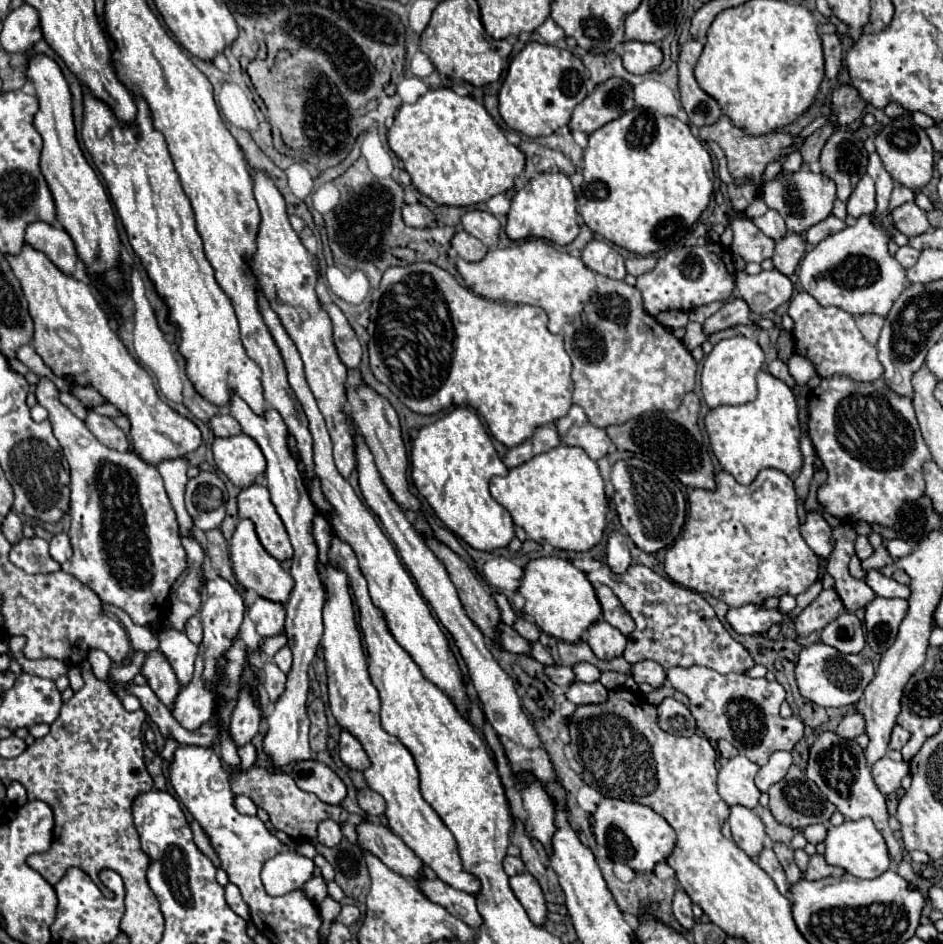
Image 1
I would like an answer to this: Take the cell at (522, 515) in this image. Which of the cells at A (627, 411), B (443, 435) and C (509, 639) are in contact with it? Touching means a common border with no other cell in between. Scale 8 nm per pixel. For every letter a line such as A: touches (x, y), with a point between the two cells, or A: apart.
A: apart
B: touches (496, 500)
C: apart

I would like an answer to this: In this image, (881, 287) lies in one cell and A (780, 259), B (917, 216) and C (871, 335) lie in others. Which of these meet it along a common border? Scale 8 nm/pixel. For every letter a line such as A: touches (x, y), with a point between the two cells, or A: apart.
A: touches (801, 259)
B: touches (895, 208)
C: touches (871, 313)

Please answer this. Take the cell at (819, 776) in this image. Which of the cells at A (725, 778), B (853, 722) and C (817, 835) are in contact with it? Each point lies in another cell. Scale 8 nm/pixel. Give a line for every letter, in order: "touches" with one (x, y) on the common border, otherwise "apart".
A: apart
B: touches (844, 736)
C: apart

